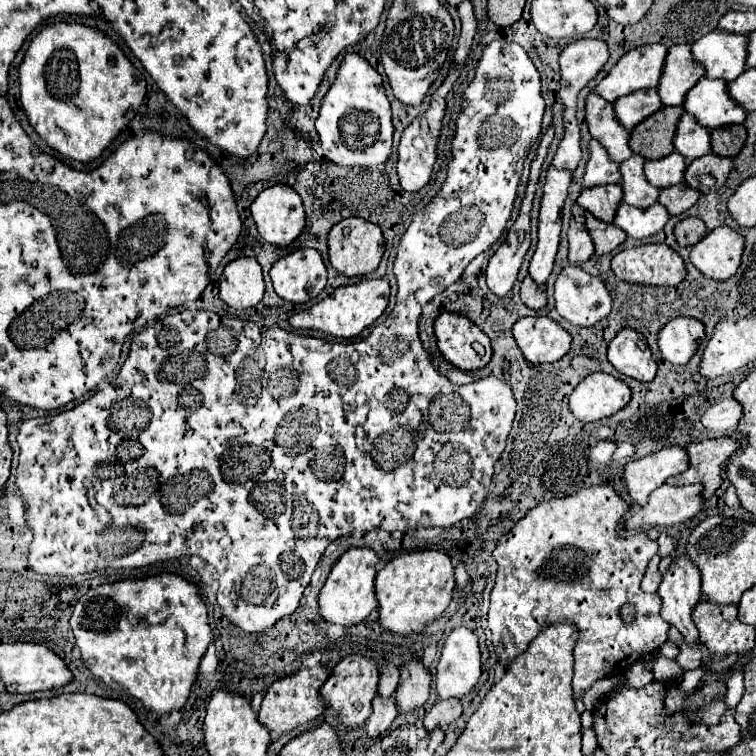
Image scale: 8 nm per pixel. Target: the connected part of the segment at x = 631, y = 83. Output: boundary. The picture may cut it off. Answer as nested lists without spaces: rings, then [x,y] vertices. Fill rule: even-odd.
[[[638,46],[618,60],[618,64],[608,72],[608,76],[596,86],[594,92],[608,102],[614,102],[630,92],[654,88],[660,82],[666,56],[668,46]]]

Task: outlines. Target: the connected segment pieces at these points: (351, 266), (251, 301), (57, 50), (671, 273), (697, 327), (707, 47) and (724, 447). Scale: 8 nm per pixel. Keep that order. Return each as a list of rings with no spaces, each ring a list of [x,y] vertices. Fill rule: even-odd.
[[[346,218],[344,222],[338,222],[330,234],[328,234],[328,250],[330,250],[330,264],[344,276],[362,276],[368,272],[374,272],[380,264],[380,258],[384,254],[384,236],[382,230],[364,220],[364,218]],[[344,228],[350,228],[350,234],[344,234]]]
[[[236,258],[224,266],[220,298],[232,308],[256,306],[264,296],[262,268],[254,258]]]
[[[54,24],[46,26],[26,50],[18,68],[20,102],[34,132],[64,158],[82,164],[96,160],[112,140],[130,124],[146,94],[144,76],[132,66],[124,52],[102,32],[82,24]]]
[[[642,244],[618,252],[612,258],[616,278],[644,286],[676,286],[686,276],[678,252],[666,244]]]
[[[674,318],[658,334],[662,356],[670,364],[688,364],[704,340],[704,324],[694,318]]]
[[[716,28],[692,44],[692,56],[706,68],[708,78],[724,78],[726,82],[732,82],[748,68],[746,46],[748,36]]]
[[[734,436],[708,438],[700,442],[690,442],[686,452],[690,456],[690,468],[668,480],[668,484],[704,484],[704,498],[710,498],[722,484],[724,462],[740,448],[740,442]]]

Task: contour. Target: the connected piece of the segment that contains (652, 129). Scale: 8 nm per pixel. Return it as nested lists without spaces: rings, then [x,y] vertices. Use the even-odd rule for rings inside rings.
[[[664,106],[644,122],[640,122],[630,136],[630,148],[648,160],[658,160],[674,152],[674,134],[684,114],[682,106]]]

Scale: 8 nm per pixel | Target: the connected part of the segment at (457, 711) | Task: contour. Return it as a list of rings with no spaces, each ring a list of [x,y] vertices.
[[[450,698],[450,700],[440,700],[436,702],[430,712],[424,718],[424,728],[426,730],[434,730],[434,728],[444,728],[456,720],[462,714],[462,704],[458,698]]]

